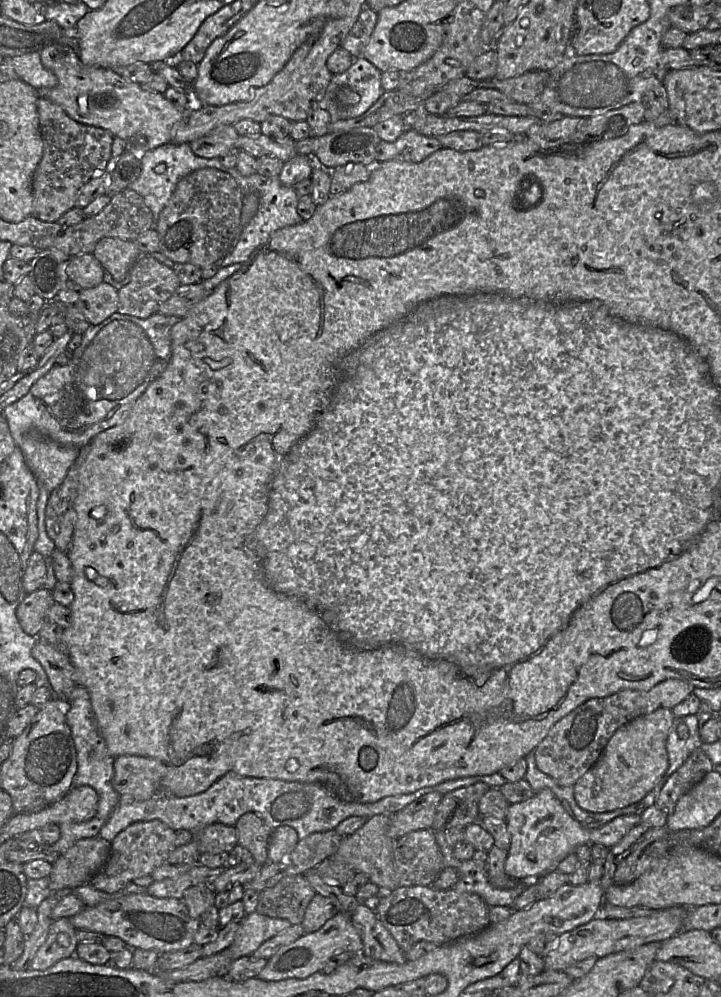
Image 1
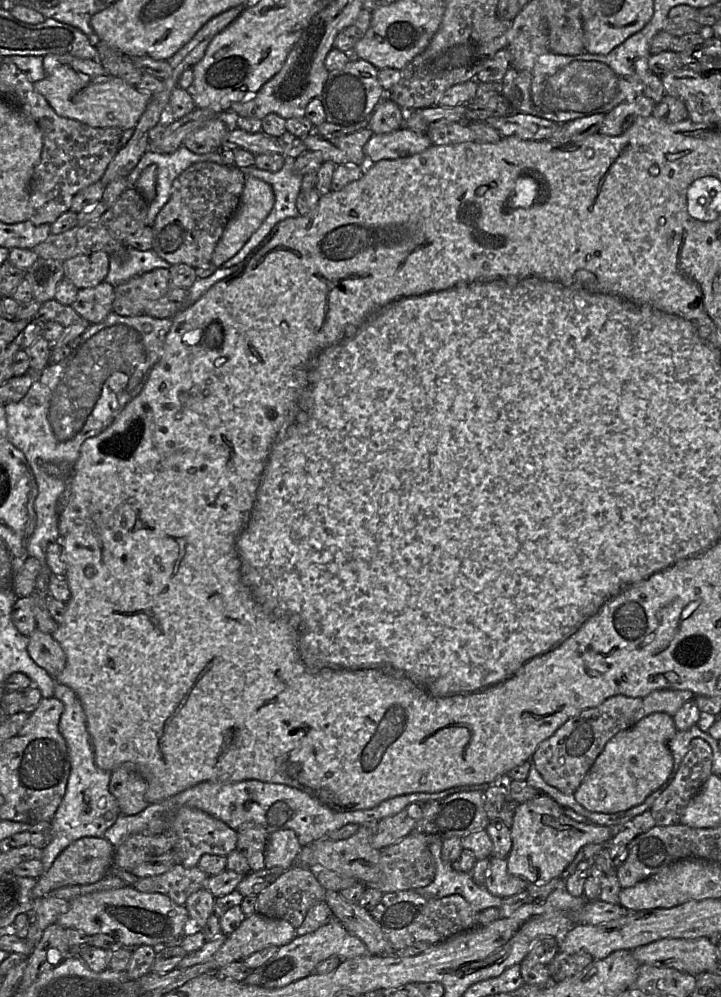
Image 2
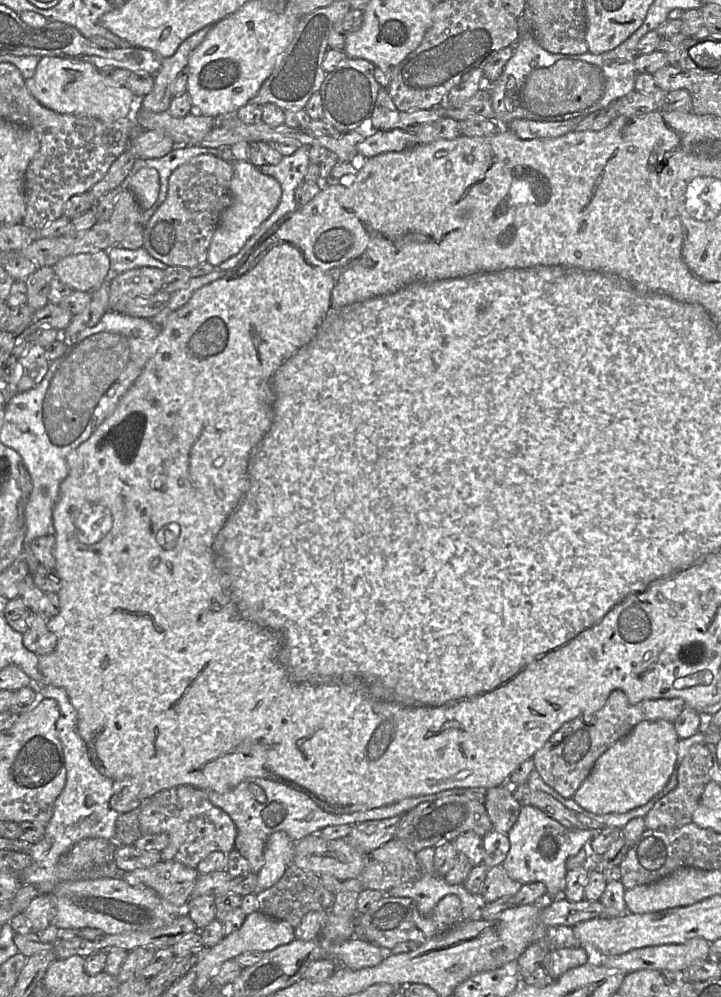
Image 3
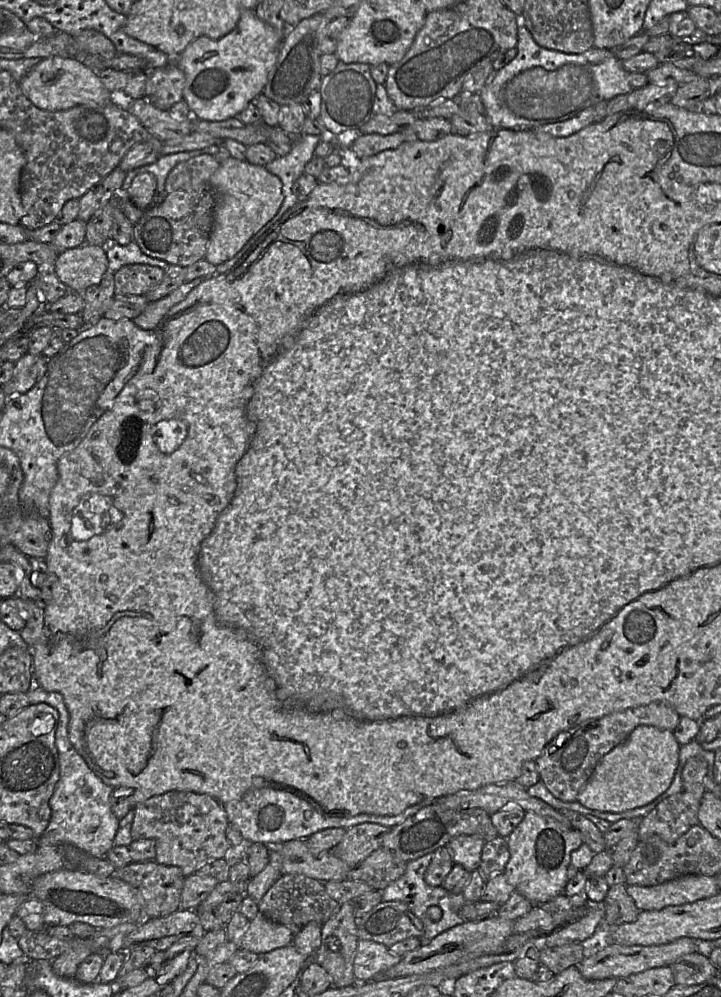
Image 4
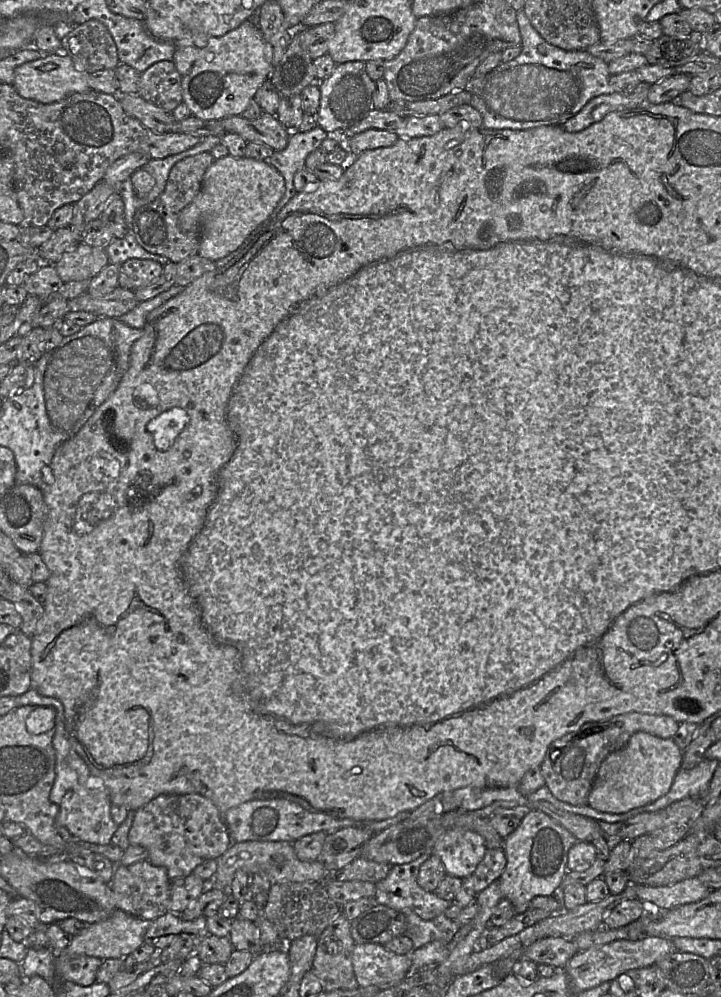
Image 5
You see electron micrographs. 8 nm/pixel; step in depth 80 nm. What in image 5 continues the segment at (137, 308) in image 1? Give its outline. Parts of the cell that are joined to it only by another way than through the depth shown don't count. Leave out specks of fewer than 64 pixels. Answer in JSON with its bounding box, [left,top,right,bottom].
[118,258,163,291]

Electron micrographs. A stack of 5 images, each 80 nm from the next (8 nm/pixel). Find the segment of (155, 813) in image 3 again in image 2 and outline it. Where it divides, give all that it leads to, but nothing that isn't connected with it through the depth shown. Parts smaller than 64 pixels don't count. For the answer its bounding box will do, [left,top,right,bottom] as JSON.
[170,806,237,867]

